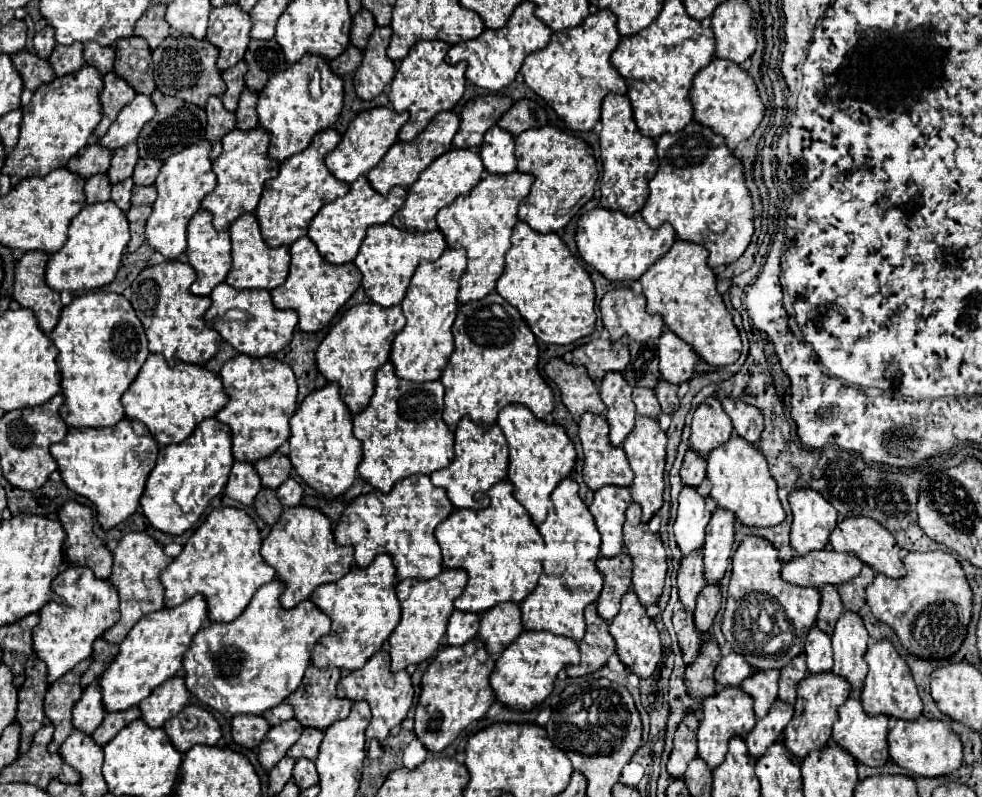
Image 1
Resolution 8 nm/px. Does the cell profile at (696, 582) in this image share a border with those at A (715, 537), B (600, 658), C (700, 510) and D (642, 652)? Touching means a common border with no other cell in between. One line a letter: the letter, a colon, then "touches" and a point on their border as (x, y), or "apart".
A: touches (703, 567)
B: apart
C: touches (692, 553)
D: apart

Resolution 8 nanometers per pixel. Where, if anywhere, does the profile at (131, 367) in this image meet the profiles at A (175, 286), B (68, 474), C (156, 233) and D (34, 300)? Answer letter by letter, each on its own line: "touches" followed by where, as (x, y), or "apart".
A: touches (142, 325)
B: touches (96, 427)
C: apart
D: touches (57, 322)

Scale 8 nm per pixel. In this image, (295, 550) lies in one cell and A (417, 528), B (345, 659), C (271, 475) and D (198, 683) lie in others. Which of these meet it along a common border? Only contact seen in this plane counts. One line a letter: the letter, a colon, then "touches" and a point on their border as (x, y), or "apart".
A: touches (342, 545)
B: touches (330, 582)
C: apart
D: touches (280, 595)

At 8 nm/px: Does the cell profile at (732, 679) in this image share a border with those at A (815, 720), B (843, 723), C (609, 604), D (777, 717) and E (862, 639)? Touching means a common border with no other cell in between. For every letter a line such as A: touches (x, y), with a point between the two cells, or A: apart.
A: apart
B: apart
C: apart
D: apart
E: apart

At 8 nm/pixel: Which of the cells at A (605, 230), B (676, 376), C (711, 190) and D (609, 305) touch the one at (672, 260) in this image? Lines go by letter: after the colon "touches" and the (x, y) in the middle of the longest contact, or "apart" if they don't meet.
A: touches (659, 258)
B: touches (682, 340)
C: touches (702, 246)
D: touches (652, 314)

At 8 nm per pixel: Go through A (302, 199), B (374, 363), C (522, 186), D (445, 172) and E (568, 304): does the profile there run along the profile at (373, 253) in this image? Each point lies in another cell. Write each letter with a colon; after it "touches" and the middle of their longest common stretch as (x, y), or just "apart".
A: apart
B: touches (383, 306)
C: touches (443, 237)
D: touches (411, 229)
E: apart

